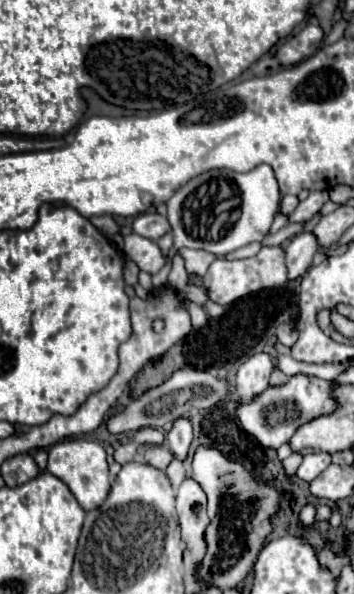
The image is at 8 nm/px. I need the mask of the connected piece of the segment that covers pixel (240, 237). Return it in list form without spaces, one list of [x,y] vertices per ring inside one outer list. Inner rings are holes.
[[[258,165],[248,173],[214,169],[184,183],[166,205],[176,249],[204,249],[220,257],[264,239],[280,207],[280,189],[270,165]]]

